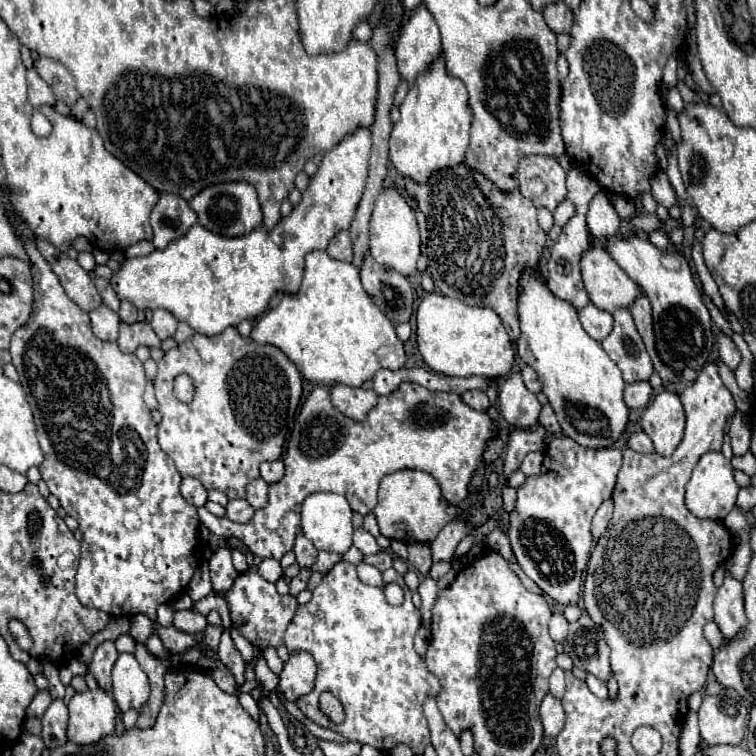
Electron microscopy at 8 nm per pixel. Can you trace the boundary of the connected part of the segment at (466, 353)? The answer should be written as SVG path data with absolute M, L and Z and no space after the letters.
M427 294L417 308L417 346L425 364L445 376L507 376L513 368L515 350L509 336L491 308L467 306L443 294Z

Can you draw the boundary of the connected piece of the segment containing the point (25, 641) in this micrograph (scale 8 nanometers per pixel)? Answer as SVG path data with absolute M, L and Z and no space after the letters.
M11 620L9 622L9 632L13 634L13 638L17 640L17 644L19 644L21 650L29 650L33 646L33 640L29 636L29 630L19 620Z

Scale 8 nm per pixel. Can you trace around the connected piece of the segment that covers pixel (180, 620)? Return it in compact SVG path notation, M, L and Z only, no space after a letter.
M179 610L173 614L173 628L187 632L187 634L195 634L195 632L203 632L207 626L205 616L201 616L195 610Z

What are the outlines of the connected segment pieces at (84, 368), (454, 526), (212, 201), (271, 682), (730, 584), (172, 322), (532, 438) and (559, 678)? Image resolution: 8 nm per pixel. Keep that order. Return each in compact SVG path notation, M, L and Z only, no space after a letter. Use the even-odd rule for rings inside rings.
M1 192L1 204L23 242L33 274L33 312L13 334L11 356L31 404L39 444L45 454L45 460L39 466L41 478L47 482L51 494L59 498L67 514L79 522L83 532L77 568L77 598L83 606L99 608L109 616L147 614L149 618L155 618L159 604L169 602L189 586L201 562L201 554L197 548L197 510L181 496L181 476L173 460L161 450L157 442L157 424L143 402L147 384L143 362L135 354L123 354L115 342L95 338L89 314L65 294L57 274L37 252L35 234L15 212L5 192ZM65 412L73 424L73 442L67 442L65 438Z
M453 520L453 522L449 522L431 544L433 562L451 560L453 554L455 554L457 544L469 534L469 530L471 530L469 520Z
M227 182L201 190L189 206L199 218L199 224L219 236L243 236L253 232L261 224L261 206L257 200L257 192L249 182Z
M261 654L257 656L255 672L257 672L257 682L259 682L259 692L261 692L261 696L263 696L263 698L269 698L269 694L277 688L279 678L269 670L269 666L267 666L267 662L263 660Z
M725 576L723 586L715 596L715 624L719 626L725 640L737 636L737 632L747 624L747 616L743 610L743 586L739 580Z
M153 310L153 320L151 320L151 326L155 330L155 334L165 340L165 338L171 338L177 330L177 320L171 312L167 310Z
M533 428L533 430L511 430L509 442L507 442L505 466L503 466L505 478L513 470L519 468L521 460L529 452L545 452L545 448L547 448L547 442L545 442L545 436L541 434L541 428Z
M555 668L553 674L551 674L551 680L549 680L549 692L555 696L555 698L563 698L563 692L565 692L565 672L561 668Z

